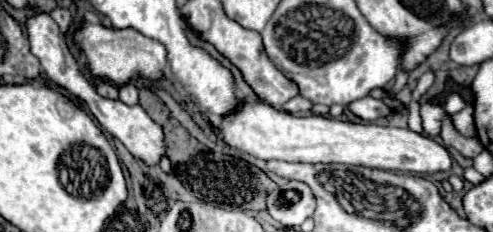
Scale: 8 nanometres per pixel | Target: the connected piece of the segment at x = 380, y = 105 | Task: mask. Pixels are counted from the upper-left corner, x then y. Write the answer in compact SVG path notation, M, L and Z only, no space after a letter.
M372 96L360 98L360 100L352 102L348 108L350 108L358 118L370 120L370 122L374 122L374 120L378 120L378 118L386 118L386 116L392 114L392 108L390 108L388 104L384 104L382 100L372 98Z

